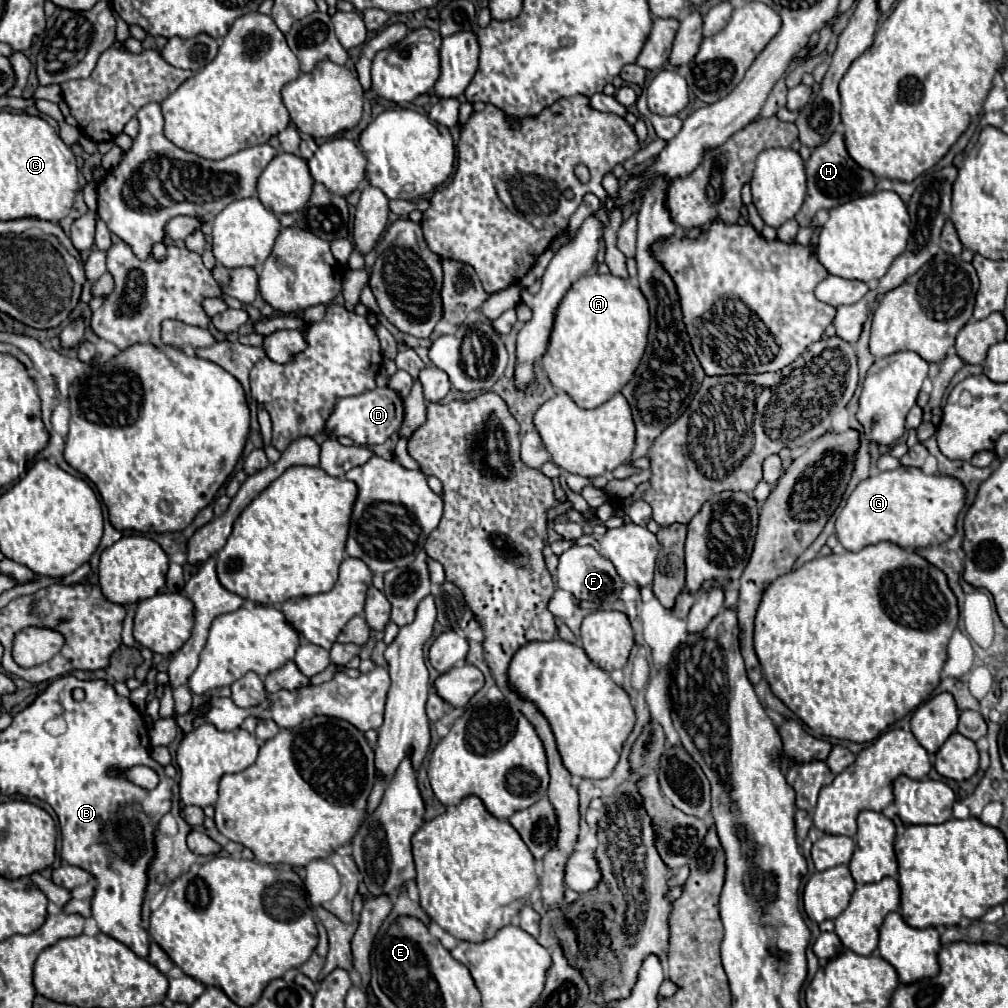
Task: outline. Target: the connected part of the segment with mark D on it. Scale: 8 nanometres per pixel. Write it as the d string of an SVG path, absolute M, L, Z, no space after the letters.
M384 386L384 388L368 390L358 396L348 396L348 398L338 400L330 418L326 420L324 432L334 434L336 438L348 436L356 444L368 446L368 444L382 444L384 440L388 440L396 430L400 430L402 422L404 422L402 398L390 386Z

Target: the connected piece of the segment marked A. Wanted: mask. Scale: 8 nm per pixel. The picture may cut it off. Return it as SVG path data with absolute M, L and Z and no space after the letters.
M612 274L582 276L564 294L556 310L546 352L540 358L542 368L548 374L548 380L552 382L554 388L566 392L580 408L596 408L604 404L614 394L618 394L622 386L626 386L626 382L632 378L634 370L638 368L638 362L646 348L648 322L650 322L648 302L632 280L622 280Z

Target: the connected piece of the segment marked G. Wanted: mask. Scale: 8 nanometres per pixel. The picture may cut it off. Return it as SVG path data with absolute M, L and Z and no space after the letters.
M896 468L878 472L856 486L844 510L836 518L840 544L858 552L868 544L892 542L900 548L926 548L950 540L956 532L956 518L964 506L966 490L956 478L926 476L920 468Z

